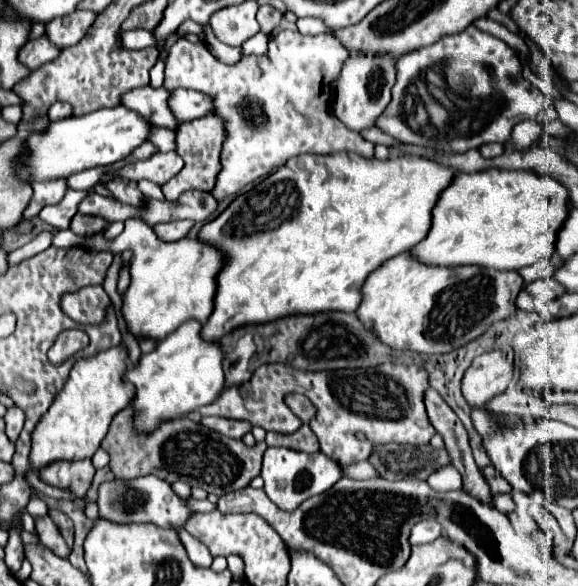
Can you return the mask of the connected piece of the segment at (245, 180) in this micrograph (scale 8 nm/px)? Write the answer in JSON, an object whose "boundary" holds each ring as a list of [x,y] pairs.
{"boundary":[[[280,31],[276,37],[268,43],[268,55],[256,57],[246,55],[236,65],[220,63],[204,43],[190,43],[188,39],[180,37],[168,57],[166,57],[166,79],[164,87],[168,91],[174,91],[178,87],[194,89],[210,95],[216,103],[216,115],[220,115],[226,121],[226,141],[222,147],[222,171],[218,175],[218,183],[212,189],[212,195],[216,201],[222,201],[224,197],[238,193],[244,185],[256,181],[258,177],[270,175],[274,169],[282,167],[290,157],[302,155],[302,153],[314,153],[314,155],[330,155],[340,151],[354,151],[364,157],[374,157],[374,145],[366,139],[362,139],[356,131],[346,129],[330,111],[330,93],[332,85],[324,79],[338,79],[342,63],[348,59],[348,49],[332,35],[316,35],[306,37],[298,31]]]}

